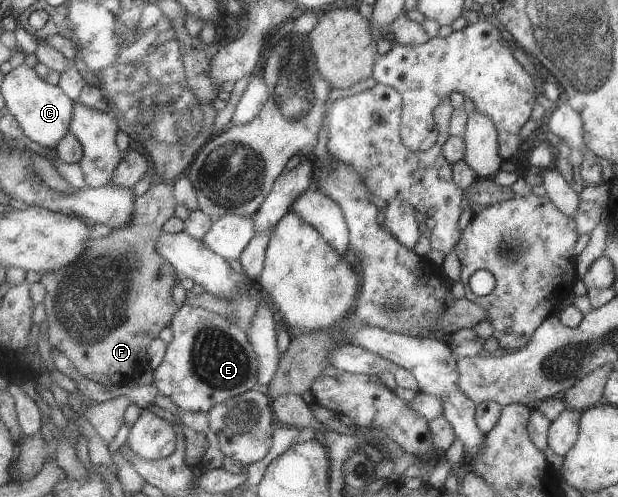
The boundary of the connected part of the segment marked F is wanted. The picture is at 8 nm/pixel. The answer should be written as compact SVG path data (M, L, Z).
M162 182L159 185L152 185L146 193L138 196L136 211L133 220L131 223L129 223L129 225L119 230L112 230L112 233L107 237L96 236L93 240L90 240L88 242L88 249L86 250L86 253L75 264L69 265L61 270L52 270L45 273L41 283L44 284L46 290L48 291L44 303L46 304L48 314L47 328L50 334L50 342L53 347L66 354L66 356L73 363L76 371L85 376L85 378L94 380L96 383L102 384L103 386L125 386L133 383L137 374L151 370L152 366L151 361L149 360L148 350L151 348L151 345L157 341L157 339L160 339L161 331L172 326L174 318L183 307L177 307L175 297L173 297L175 287L181 285L181 274L175 268L175 265L173 265L169 259L166 259L158 251L158 241L166 232L165 228L167 223L173 217L176 217L176 212L179 205L178 198L176 197L175 183Z

